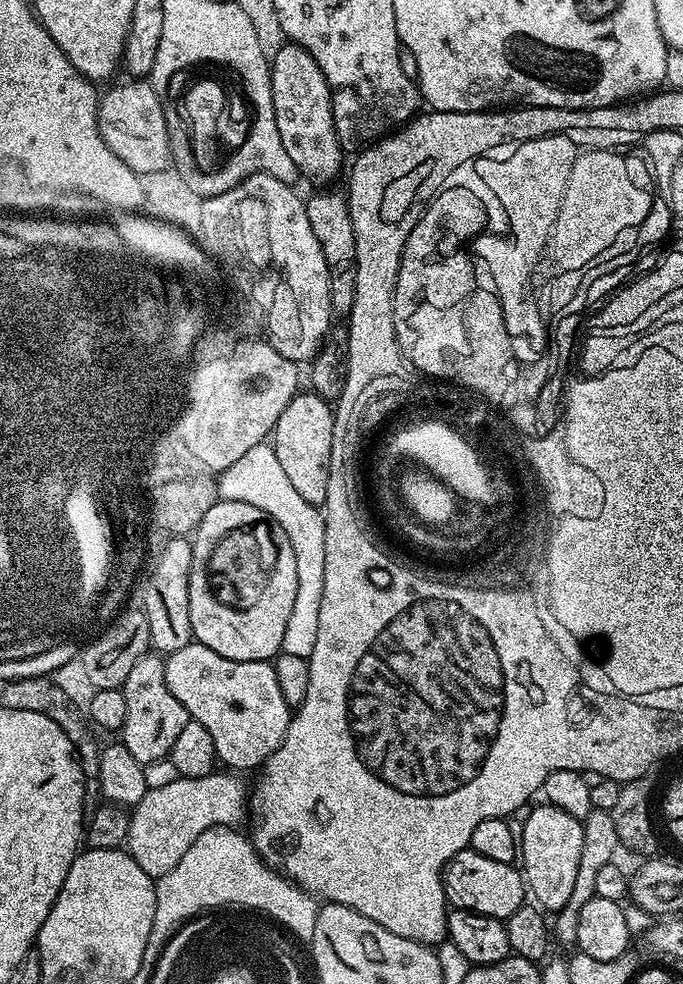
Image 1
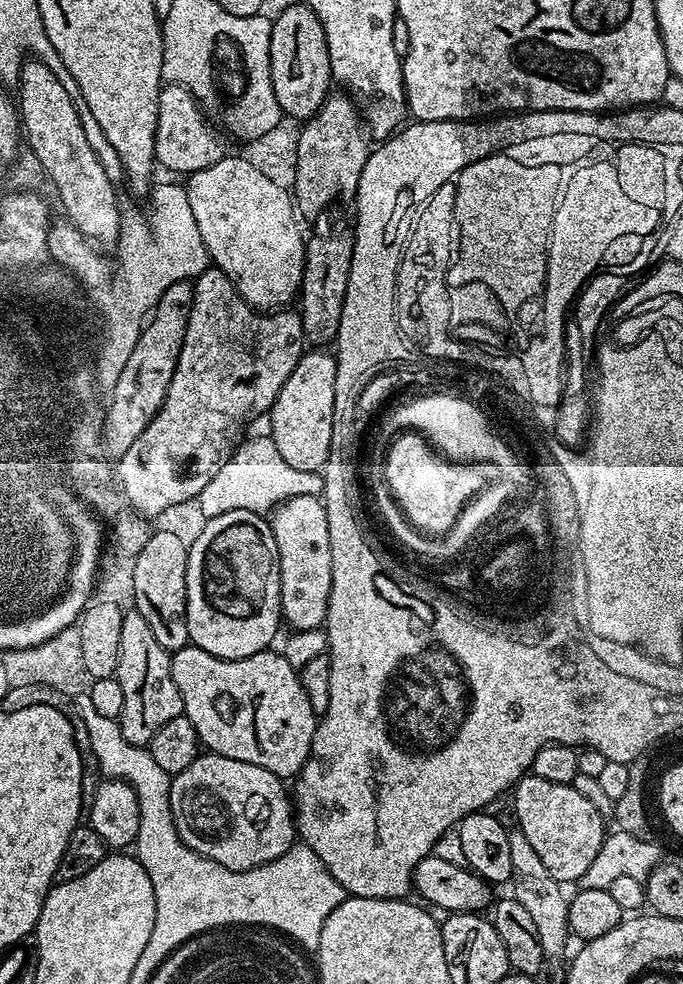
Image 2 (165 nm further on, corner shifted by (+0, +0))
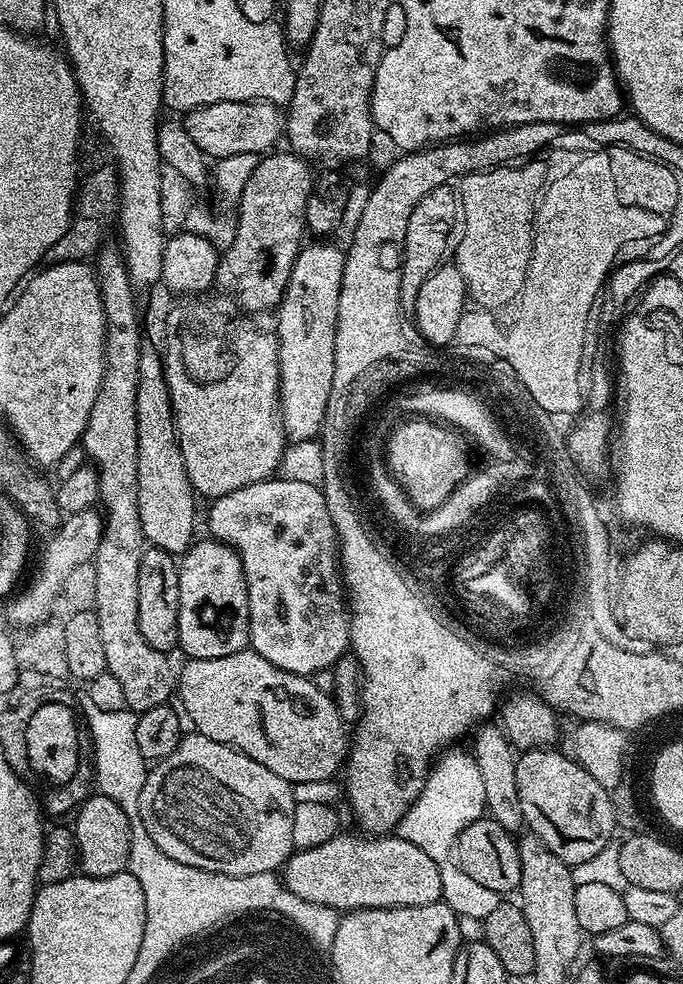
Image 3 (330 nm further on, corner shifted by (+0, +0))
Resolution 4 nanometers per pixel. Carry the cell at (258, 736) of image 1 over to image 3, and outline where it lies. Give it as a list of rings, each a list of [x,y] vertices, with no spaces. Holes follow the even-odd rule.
[[[251,650],[226,654],[226,658],[189,659],[187,663],[178,672],[179,707],[199,735],[214,738],[214,742],[222,742],[254,758],[254,762],[262,762],[266,770],[278,774],[278,778],[290,785],[330,780],[343,769],[348,758],[350,732],[344,729],[346,721],[340,716],[335,699],[329,693],[327,696],[315,684],[315,679],[282,670]]]

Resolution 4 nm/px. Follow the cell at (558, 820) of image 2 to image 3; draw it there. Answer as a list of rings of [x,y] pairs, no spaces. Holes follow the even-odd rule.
[[[555,747],[535,748],[532,752],[520,752],[516,757],[516,777],[518,778],[518,802],[522,802],[522,814],[527,831],[537,836],[566,865],[590,862],[607,844],[613,843],[612,831],[617,831],[616,811],[612,805],[609,789],[598,786],[590,774],[575,758],[564,756]]]

